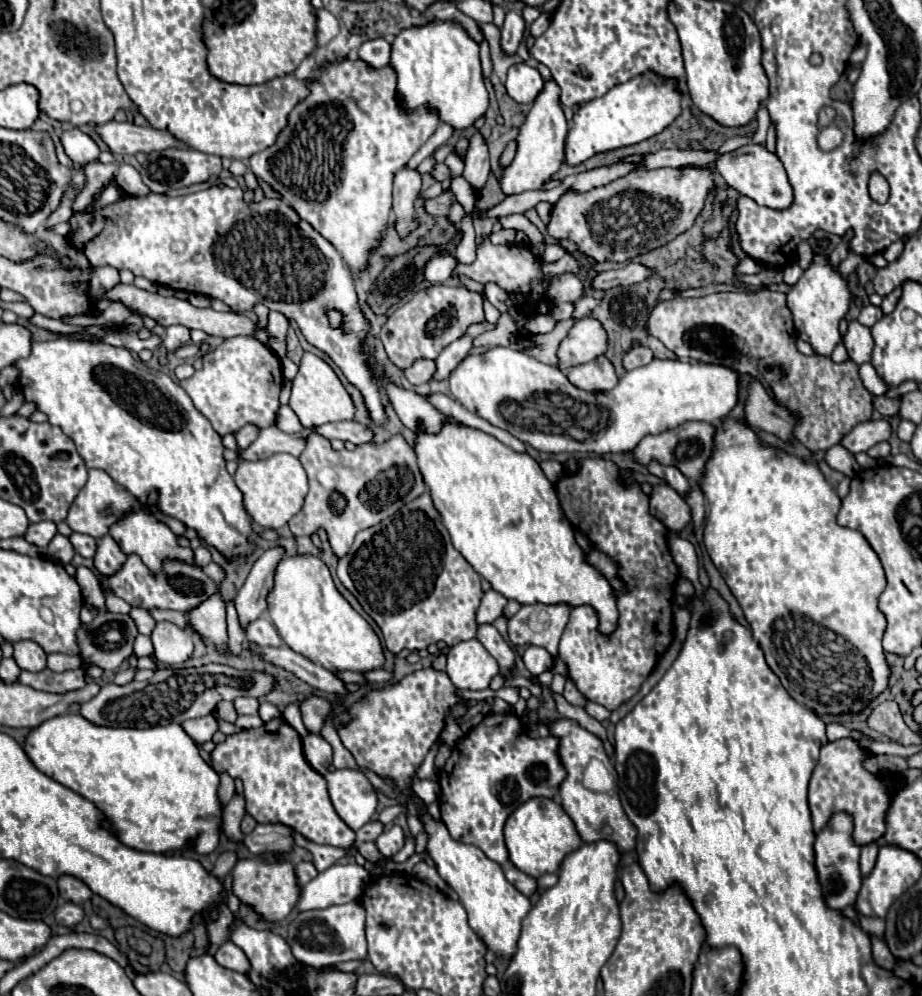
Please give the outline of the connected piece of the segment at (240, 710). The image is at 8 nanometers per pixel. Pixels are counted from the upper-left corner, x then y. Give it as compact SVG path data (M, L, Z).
M237 698L235 708L237 708L237 714L257 714L259 700L255 700L255 698Z

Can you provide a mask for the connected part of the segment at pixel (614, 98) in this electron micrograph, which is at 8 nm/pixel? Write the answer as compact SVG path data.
M653 72L641 74L625 84L613 86L605 96L583 104L575 114L565 140L565 162L579 166L595 154L643 142L667 128L681 114L681 94L675 80L659 78Z

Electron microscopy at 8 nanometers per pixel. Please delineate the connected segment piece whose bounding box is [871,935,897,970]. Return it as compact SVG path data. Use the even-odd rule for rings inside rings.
M871 936L871 944L873 950L873 959L879 966L892 970L897 961L891 954L888 946L883 939L879 939L876 936Z

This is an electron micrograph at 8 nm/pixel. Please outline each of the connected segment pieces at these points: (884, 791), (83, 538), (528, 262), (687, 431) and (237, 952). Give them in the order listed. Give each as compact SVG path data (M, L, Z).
M853 738L827 742L821 748L819 762L809 782L809 808L811 808L815 832L821 832L821 828L829 824L829 816L833 816L833 812L849 812L853 820L853 842L857 846L877 842L885 834L885 816L891 798L897 792L897 786L901 784L901 776L869 772L863 766L863 762L869 756L871 752Z
M73 532L73 534L69 536L69 540L71 540L75 552L81 554L83 558L93 558L93 556L95 556L95 552L97 552L97 542L95 542L95 538L91 538L91 536L87 536L87 534L77 534L77 532Z
M487 238L485 242L477 248L477 260L471 264L471 266L465 266L465 264L459 264L455 268L455 276L457 274L465 274L467 278L471 280L477 280L481 284L485 282L497 282L505 292L521 292L527 296L527 302L523 306L523 312L531 314L531 304L533 302L539 302L545 298L545 290L547 290L547 284L551 278L555 278L557 274L561 272L577 272L579 270L579 264L575 258L571 258L569 254L565 254L561 260L557 260L555 264L543 264L541 260L537 260L529 246L515 246L515 244L505 244L505 246L495 246L491 244Z
M685 422L673 430L667 430L663 434L657 434L657 436L645 436L637 448L633 448L633 460L637 464L643 464L643 466L649 466L651 460L657 460L659 464L665 464L665 466L675 466L681 470L683 476L687 476L689 480L699 480L701 474L703 474L703 468L705 468L705 462L711 454L711 444L713 444L713 432L715 432L715 426L713 424L707 424L707 422Z
M233 942L221 944L219 950L215 952L215 960L223 968L229 968L229 970L235 970L235 972L249 972L249 960L247 960L247 956Z

